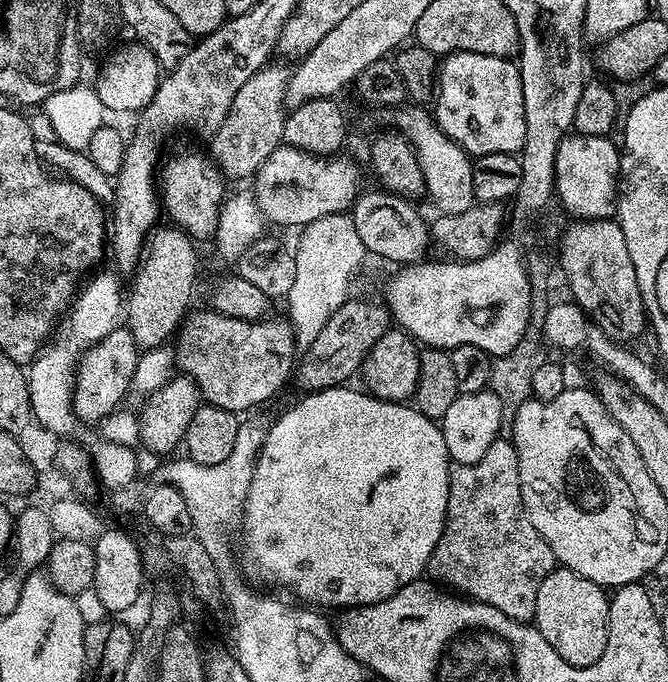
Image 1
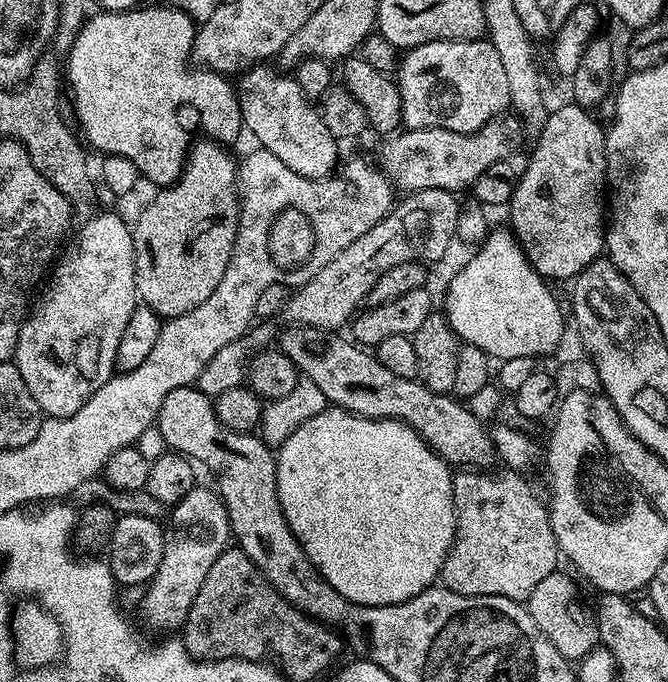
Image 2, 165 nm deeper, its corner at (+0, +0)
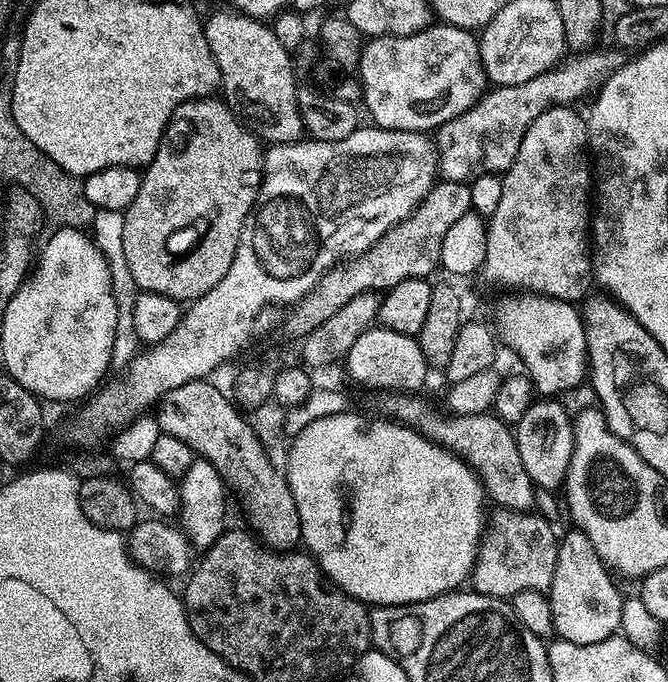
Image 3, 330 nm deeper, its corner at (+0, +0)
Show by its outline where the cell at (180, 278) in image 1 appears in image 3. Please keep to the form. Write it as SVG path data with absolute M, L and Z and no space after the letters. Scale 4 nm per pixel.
M223 99L187 100L176 107L158 142L158 150L154 154L154 158L143 169L140 177L140 189L137 196L134 197L134 202L130 202L130 206L123 211L122 251L126 256L126 266L130 268L130 273L133 274L139 291L166 294L181 302L191 302L202 298L202 294L206 294L206 290L214 290L214 286L218 286L218 282L222 282L222 278L226 278L226 274L230 270L230 262L234 262L234 254L238 250L242 230L248 222L248 217L252 215L253 208L256 207L256 195L260 192L260 185L264 183L265 151L265 145L260 137L237 113L228 107Z

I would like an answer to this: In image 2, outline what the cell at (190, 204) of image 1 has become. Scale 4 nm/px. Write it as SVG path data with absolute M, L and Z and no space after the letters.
M137 6L125 12L100 10L97 13L84 21L73 48L66 55L68 84L76 99L76 116L84 131L83 139L89 145L92 143L104 156L130 158L130 162L138 166L141 177L155 186L172 184L182 175L184 161L188 159L199 128L207 139L232 146L240 136L240 128L242 132L246 124L237 85L219 72L194 66L192 43L197 25L185 12L167 6Z

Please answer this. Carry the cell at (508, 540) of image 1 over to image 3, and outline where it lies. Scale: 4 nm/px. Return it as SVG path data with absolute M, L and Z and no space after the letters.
M496 508L493 513L487 521L480 549L476 551L471 587L487 596L501 598L510 598L522 590L547 593L550 582L554 582L558 532L533 511L515 512L509 508Z

